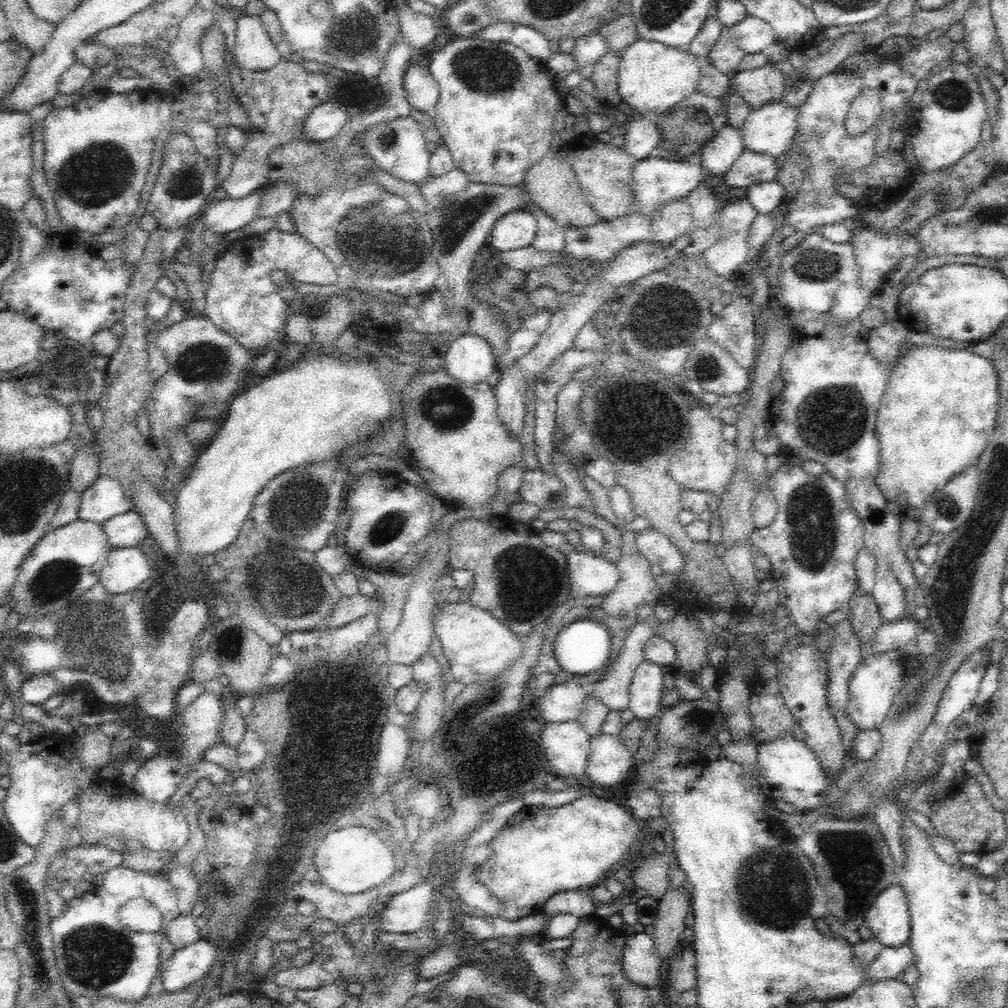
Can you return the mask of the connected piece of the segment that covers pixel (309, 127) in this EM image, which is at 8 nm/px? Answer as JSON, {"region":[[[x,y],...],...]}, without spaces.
{"region":[[[332,102],[315,106],[303,120],[302,139],[312,142],[324,142],[332,138],[338,128],[344,124],[346,112],[334,110]]]}

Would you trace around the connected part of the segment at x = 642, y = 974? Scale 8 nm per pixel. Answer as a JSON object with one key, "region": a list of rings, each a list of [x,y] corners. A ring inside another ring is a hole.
{"region":[[[644,932],[627,936],[621,967],[630,982],[644,988],[660,986],[663,978],[664,966],[654,939]]]}

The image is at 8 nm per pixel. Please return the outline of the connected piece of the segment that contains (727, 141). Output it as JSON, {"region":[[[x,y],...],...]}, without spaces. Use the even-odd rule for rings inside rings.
{"region":[[[724,126],[718,134],[706,142],[702,153],[702,168],[707,175],[727,173],[742,154],[743,142],[739,128]]]}

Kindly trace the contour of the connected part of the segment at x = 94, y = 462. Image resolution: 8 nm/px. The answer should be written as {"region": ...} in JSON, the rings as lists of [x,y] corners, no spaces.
{"region":[[[82,446],[72,454],[70,466],[70,486],[69,488],[83,492],[83,490],[94,484],[99,477],[99,455],[96,456],[94,446]]]}

